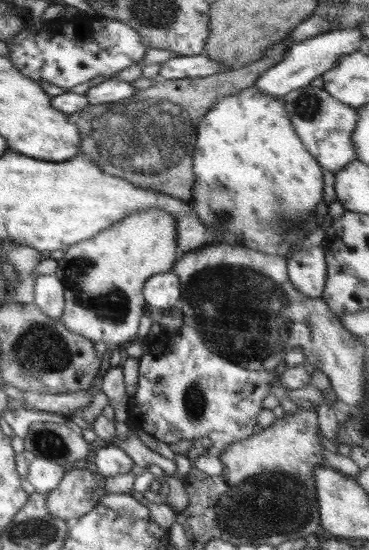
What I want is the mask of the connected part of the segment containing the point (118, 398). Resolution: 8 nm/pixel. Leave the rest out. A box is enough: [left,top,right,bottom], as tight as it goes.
[98,368,130,422]

